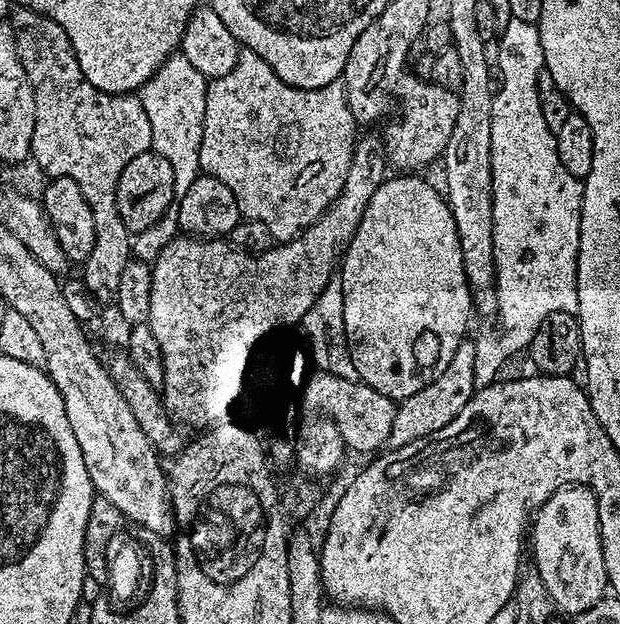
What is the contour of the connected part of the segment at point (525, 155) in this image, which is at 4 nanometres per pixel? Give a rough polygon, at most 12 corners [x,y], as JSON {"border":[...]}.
{"border":[[536,24],[500,29],[491,102],[498,379],[576,313],[584,183],[541,113]]}

